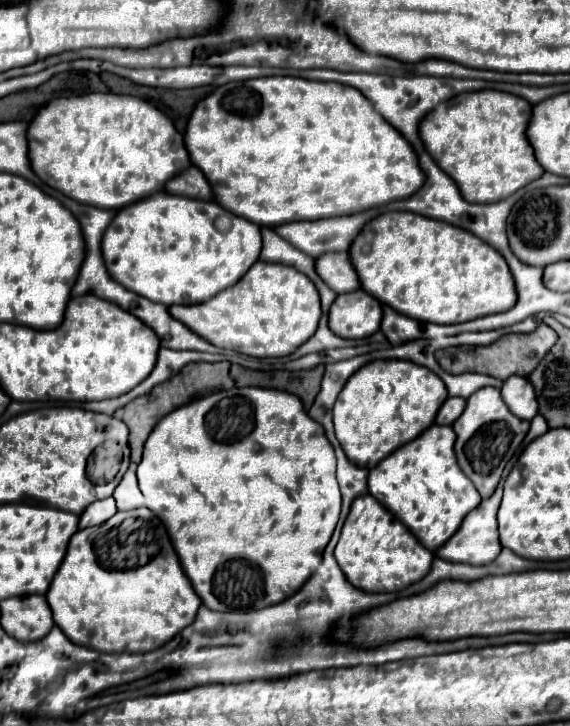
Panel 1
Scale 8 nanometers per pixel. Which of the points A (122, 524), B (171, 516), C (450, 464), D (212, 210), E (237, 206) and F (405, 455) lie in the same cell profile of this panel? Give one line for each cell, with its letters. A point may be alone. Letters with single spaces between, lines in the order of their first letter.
A
B
C F
D
E

